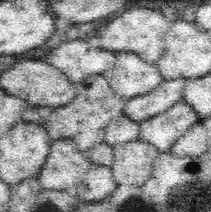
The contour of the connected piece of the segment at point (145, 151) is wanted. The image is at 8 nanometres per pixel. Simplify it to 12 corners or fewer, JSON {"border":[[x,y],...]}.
{"border":[[140,139],[113,146],[117,185],[142,186],[160,153]]}

